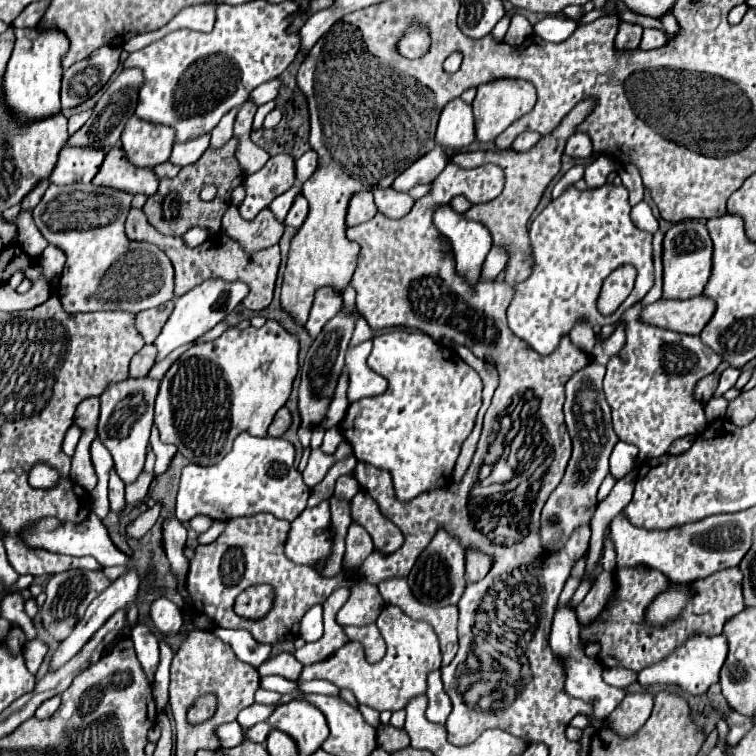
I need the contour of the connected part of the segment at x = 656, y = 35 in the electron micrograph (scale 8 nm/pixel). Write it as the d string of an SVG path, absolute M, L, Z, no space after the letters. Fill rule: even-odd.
M645 28L643 30L643 40L641 40L641 50L657 50L661 46L665 46L667 38L663 32L659 30L653 30L653 28Z

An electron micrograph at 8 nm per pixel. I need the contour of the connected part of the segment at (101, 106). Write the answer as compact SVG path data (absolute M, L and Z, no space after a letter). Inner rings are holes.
M135 68L123 70L113 82L109 82L105 94L99 98L99 102L97 102L91 118L85 122L85 126L69 138L69 146L93 146L93 148L105 148L105 150L113 148L119 142L127 120L135 112L139 86L143 86L143 72L135 70Z

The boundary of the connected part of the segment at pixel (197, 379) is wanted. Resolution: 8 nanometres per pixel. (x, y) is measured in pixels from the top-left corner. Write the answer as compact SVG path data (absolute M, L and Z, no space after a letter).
M267 320L263 328L240 330L232 327L213 342L191 346L167 370L157 394L155 426L161 434L161 440L165 444L175 444L189 462L199 466L213 466L231 450L231 442L237 438L237 434L251 432L253 436L265 438L277 410L283 408L289 400L293 380L299 370L297 354L299 342L275 320Z

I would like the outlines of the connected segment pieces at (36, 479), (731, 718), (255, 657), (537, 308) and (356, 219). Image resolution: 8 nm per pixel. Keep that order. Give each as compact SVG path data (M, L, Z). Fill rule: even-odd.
M37 462L37 464L31 468L29 478L27 478L29 486L41 488L41 490L45 490L45 488L51 490L51 488L55 488L55 486L59 484L59 480L61 480L59 472L57 472L55 468L47 466L47 462Z
M731 710L731 714L727 714L727 724L729 724L729 734L727 734L727 744L731 744L731 746L735 746L739 740L741 740L741 736L747 732L747 730L751 730L751 720L747 718L747 716L741 716L739 712L735 712L735 710Z
M217 628L217 630L213 630L213 634L219 636L223 642L231 644L231 648L235 650L239 660L243 660L243 662L247 662L247 664L251 664L255 668L261 666L271 654L271 646L255 642L255 638L247 630Z
M605 184L595 190L577 190L575 186L569 186L555 202L551 202L531 224L529 238L533 246L533 274L515 286L515 298L511 306L507 308L507 320L511 332L525 340L535 352L541 356L551 354L557 346L563 334L569 334L571 328L579 318L585 318L591 326L605 326L615 324L623 312L633 306L635 302L641 302L647 290L653 286L653 246L651 246L651 234L637 230L637 226L631 222L631 206L627 200L627 188L625 186L613 186ZM633 264L637 268L637 280L633 292L627 296L627 300L617 308L617 312L603 316L597 310L597 298L599 290L603 286L603 280L619 266Z
M373 192L353 194L347 206L347 226L357 226L361 222L367 222L375 214L377 214L377 206L373 200Z

